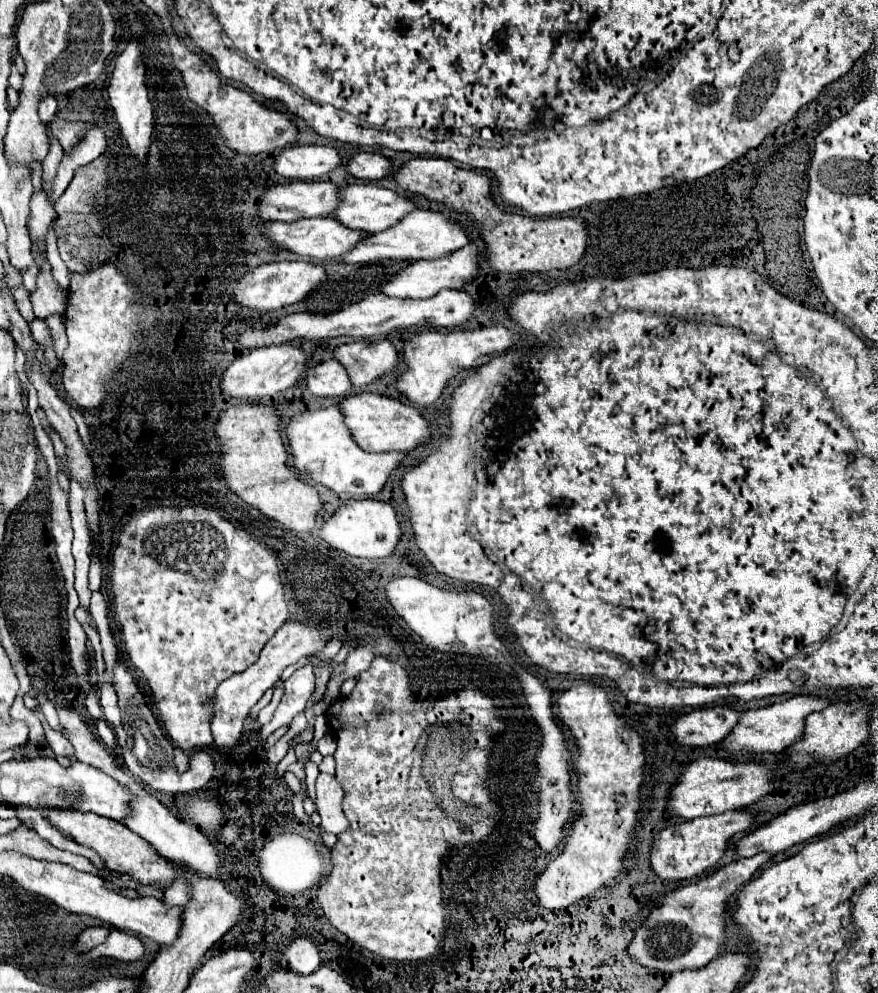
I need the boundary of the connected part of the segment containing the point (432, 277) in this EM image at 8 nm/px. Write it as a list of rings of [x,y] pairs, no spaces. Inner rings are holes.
[[[466,244],[464,248],[456,250],[448,258],[436,258],[436,260],[420,260],[410,264],[406,270],[400,270],[384,288],[382,292],[388,296],[396,298],[430,298],[442,288],[464,288],[472,276],[478,270],[478,258],[480,258],[480,248],[476,244]]]

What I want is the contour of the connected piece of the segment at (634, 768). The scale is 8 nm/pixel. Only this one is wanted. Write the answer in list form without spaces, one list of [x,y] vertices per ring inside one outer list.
[[[590,684],[572,686],[558,698],[556,716],[570,728],[580,750],[573,768],[580,776],[578,802],[582,804],[582,814],[576,818],[562,854],[536,880],[538,904],[550,910],[568,908],[626,870],[624,860],[630,852],[632,832],[642,808],[640,788],[646,766],[644,738],[624,722],[624,716],[614,712],[612,702],[606,698],[606,688]]]

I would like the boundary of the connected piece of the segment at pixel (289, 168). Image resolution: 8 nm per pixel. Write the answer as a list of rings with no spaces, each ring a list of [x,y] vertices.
[[[290,146],[284,148],[276,158],[276,172],[292,180],[316,180],[336,166],[342,156],[332,146]]]

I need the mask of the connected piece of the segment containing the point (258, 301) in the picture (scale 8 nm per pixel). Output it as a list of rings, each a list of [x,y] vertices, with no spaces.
[[[272,262],[258,266],[256,270],[244,274],[244,278],[234,284],[232,296],[238,304],[254,308],[254,310],[278,310],[284,306],[290,306],[294,302],[300,302],[306,298],[312,290],[316,290],[324,280],[328,278],[328,272],[322,264],[312,262]]]

